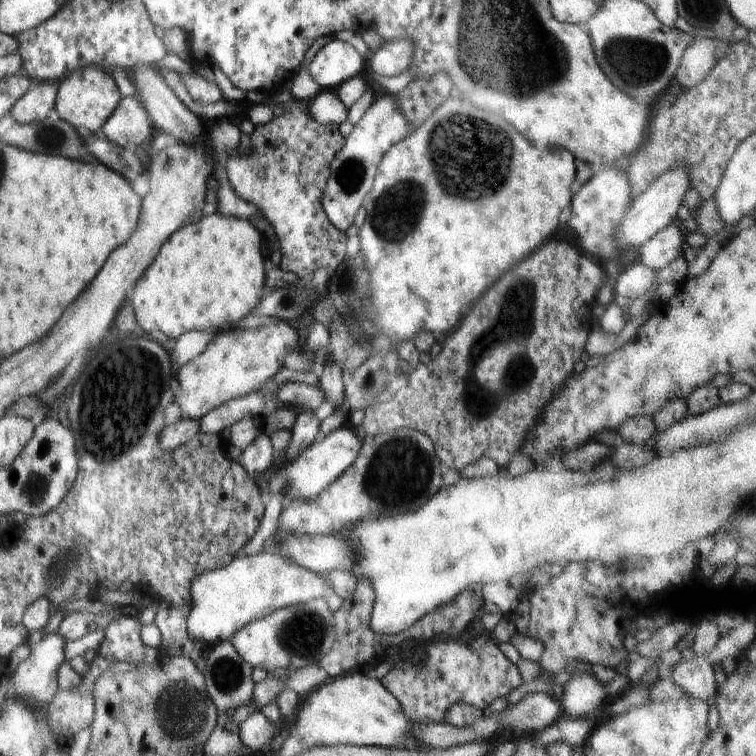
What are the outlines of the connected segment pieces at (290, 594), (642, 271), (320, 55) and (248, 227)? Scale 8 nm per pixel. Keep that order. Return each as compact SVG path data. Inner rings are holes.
M263 550L258 554L254 554L254 556L236 557L228 566L214 571L205 571L192 582L192 611L187 619L187 632L191 638L206 643L218 644L221 641L229 641L246 624L269 616L276 610L325 598L332 592L326 575L326 573L313 572L296 566L290 560L282 558L282 556L270 554L269 550Z
M641 263L630 264L626 270L613 279L613 292L626 298L636 299L644 294L654 282L658 272L646 268Z
M327 40L313 50L308 70L323 90L334 91L339 84L358 75L364 59L350 42Z
M218 210L176 230L160 247L129 301L140 328L147 333L158 330L175 341L184 332L220 331L252 314L265 292L268 262L262 256L262 240L263 236L251 221L224 216Z

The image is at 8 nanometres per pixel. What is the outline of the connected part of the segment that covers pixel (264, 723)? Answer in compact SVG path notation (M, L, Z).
M260 710L248 716L239 726L240 739L248 749L254 751L261 751L263 748L271 746L276 735L274 724L269 722Z

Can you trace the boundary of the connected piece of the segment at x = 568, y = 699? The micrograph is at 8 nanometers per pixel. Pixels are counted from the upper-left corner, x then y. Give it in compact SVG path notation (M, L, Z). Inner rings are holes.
M579 668L572 670L572 678L563 686L560 702L561 711L567 717L594 717L602 702L608 699L605 684L598 682L592 670L579 672Z

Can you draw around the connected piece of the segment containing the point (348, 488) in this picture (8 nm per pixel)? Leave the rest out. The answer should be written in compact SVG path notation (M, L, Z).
M398 428L395 431L379 434L372 438L370 444L362 445L352 466L349 466L344 474L336 478L336 482L332 482L314 500L291 500L286 503L279 517L277 532L312 536L336 535L336 532L342 532L348 526L358 524L360 520L370 520L372 516L396 518L400 514L416 512L444 486L440 464L432 440L418 430Z

